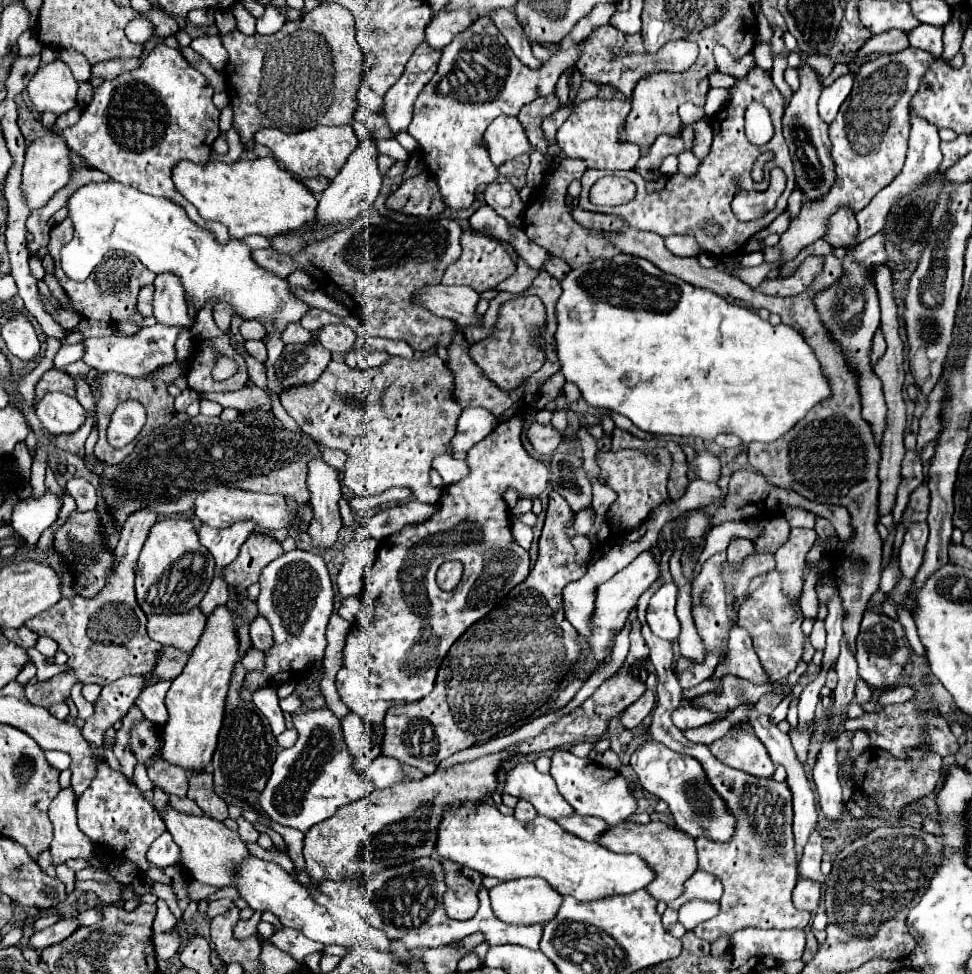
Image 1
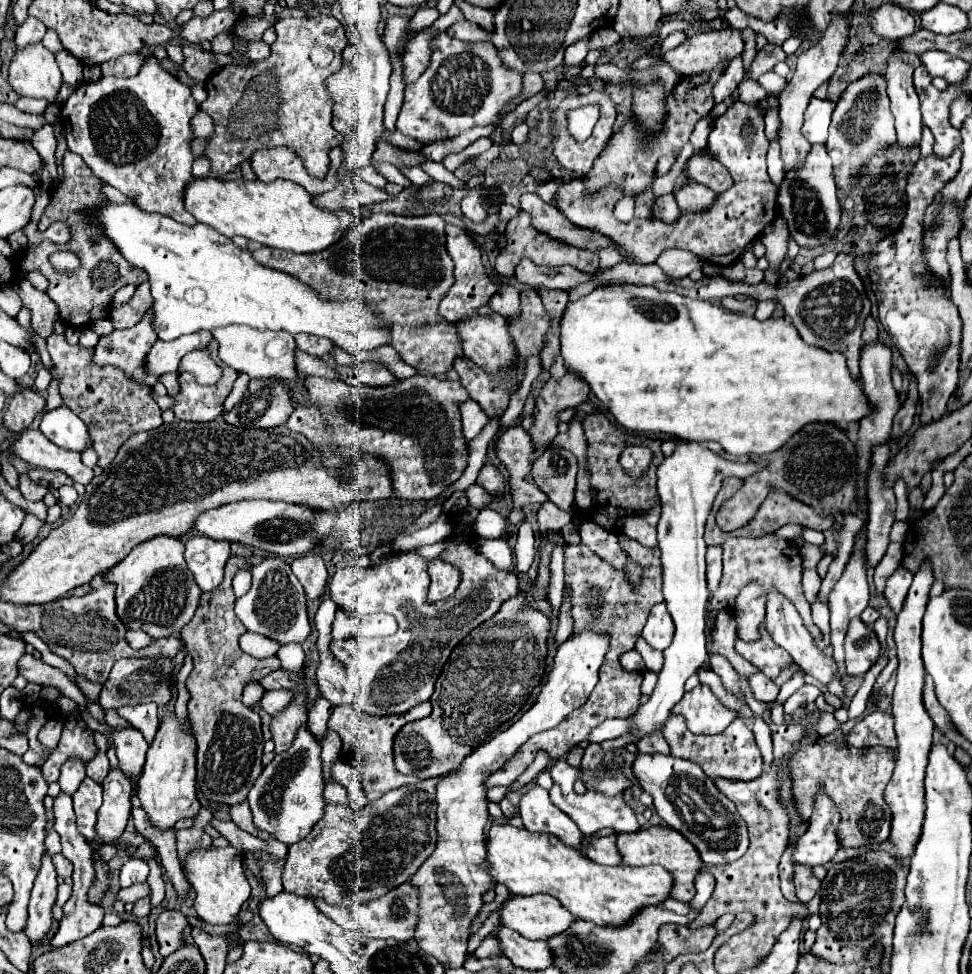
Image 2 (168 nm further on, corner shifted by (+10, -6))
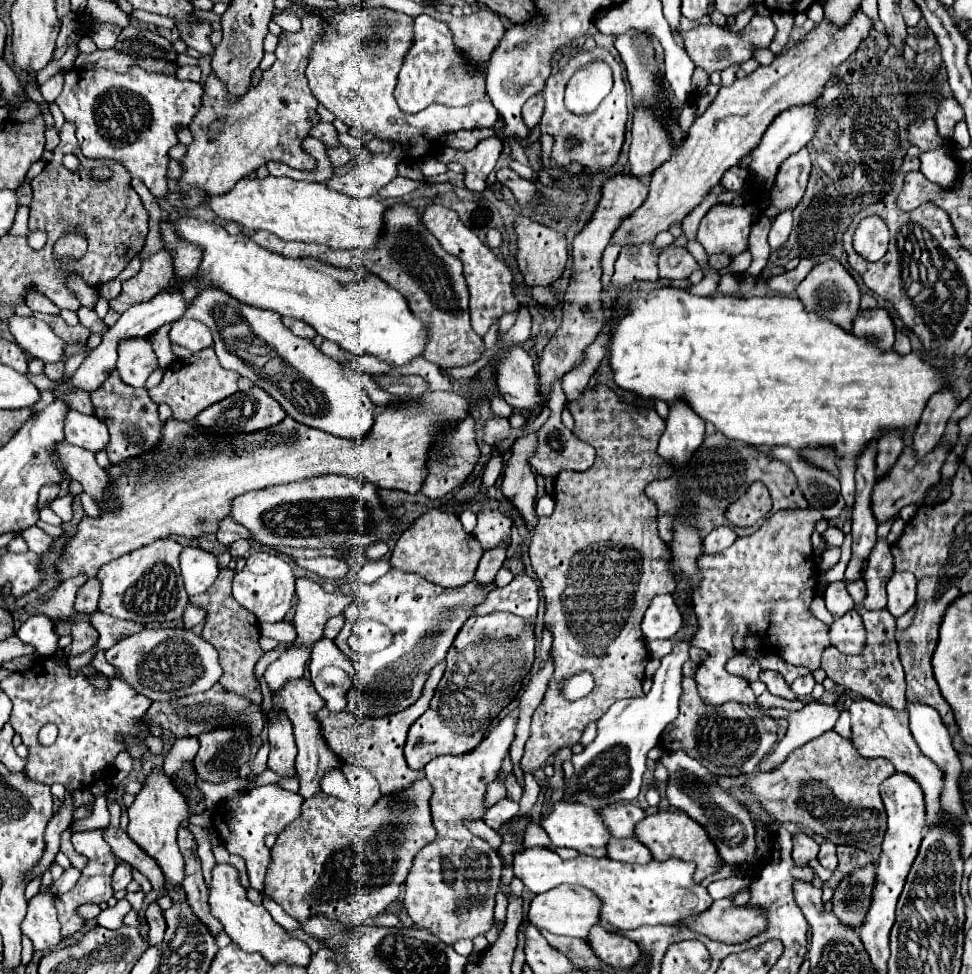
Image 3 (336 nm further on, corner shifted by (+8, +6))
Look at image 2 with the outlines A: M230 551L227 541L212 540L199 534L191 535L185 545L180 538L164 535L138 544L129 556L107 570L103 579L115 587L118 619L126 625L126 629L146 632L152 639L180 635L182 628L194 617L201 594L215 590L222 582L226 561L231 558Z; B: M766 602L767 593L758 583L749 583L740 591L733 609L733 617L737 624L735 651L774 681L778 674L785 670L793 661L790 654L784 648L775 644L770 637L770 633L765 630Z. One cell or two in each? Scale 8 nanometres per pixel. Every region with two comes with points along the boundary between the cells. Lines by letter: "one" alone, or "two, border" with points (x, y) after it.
A: two, border (185, 545), (183, 551), (185, 565), (194, 583), (202, 593)
B: two, border (763, 624), (758, 629), (758, 638), (756, 640), (746, 641), (737, 639)

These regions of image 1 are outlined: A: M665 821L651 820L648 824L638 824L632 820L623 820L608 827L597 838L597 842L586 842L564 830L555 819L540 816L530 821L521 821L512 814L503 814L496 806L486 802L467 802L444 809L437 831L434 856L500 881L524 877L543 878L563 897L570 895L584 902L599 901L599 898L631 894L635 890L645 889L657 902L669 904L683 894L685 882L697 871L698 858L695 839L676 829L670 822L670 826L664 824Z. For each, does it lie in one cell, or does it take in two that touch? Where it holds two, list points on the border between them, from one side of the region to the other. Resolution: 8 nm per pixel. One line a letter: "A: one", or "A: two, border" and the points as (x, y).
A: two, border (596, 842), (613, 851), (639, 855), (654, 874), (645, 888)

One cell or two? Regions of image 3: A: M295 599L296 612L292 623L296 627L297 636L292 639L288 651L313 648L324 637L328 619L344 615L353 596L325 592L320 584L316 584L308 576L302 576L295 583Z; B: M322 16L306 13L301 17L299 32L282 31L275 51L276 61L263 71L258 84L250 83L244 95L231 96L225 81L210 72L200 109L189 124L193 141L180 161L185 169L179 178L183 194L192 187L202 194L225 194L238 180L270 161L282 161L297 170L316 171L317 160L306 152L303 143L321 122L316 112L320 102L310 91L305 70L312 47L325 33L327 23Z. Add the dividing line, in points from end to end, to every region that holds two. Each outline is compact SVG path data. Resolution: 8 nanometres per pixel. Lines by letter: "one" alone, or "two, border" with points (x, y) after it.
A: one
B: one

